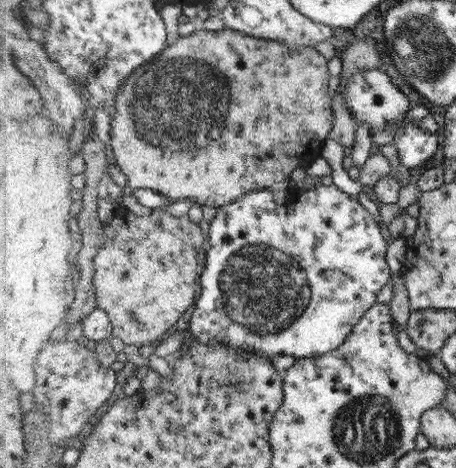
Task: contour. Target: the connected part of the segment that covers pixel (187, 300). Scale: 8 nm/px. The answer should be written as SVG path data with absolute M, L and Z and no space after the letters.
M165 208L154 210L149 217L131 213L127 223L133 227L129 227L131 231L123 229L121 237L133 239L113 241L113 249L96 255L96 295L99 308L107 311L113 322L114 336L146 352L195 305L199 253L205 249L207 235L188 215L173 217Z

